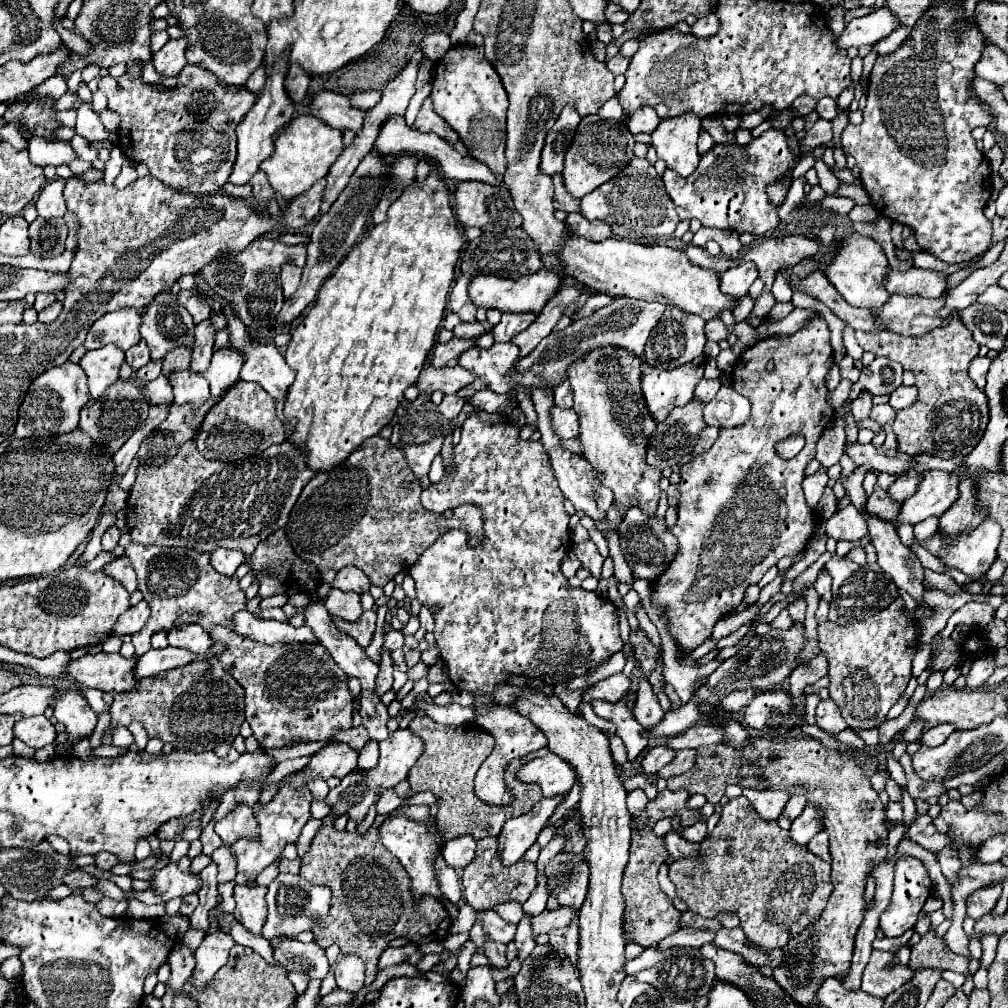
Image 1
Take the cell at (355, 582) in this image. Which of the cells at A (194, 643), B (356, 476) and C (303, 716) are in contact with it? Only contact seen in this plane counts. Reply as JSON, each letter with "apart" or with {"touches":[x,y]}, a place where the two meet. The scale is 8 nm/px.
{"A":"apart","B":{"touches":[358,568]},"C":"apart"}

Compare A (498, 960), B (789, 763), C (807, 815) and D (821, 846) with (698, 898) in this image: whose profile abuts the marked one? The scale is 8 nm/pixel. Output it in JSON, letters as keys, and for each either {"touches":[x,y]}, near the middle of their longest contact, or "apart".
{"A":"apart","B":{"touches":[823,909]},"C":{"touches":[793,841]},"D":{"touches":[815,855]}}

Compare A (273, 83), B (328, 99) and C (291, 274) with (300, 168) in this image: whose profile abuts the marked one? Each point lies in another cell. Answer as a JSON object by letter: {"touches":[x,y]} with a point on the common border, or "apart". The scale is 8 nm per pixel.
{"A":{"touches":[272,142]},"B":{"touches":[325,122]},"C":"apart"}

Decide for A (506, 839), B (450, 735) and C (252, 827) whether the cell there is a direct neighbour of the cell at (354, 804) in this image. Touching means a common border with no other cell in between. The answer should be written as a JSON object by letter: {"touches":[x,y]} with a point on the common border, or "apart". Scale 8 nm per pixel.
{"A":"apart","B":{"touches":[420,754]},"C":"apart"}

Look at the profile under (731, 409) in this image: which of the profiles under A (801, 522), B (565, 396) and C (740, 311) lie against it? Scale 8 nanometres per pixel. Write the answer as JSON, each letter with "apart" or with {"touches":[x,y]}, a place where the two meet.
{"A":{"touches":[743,396]},"B":"apart","C":"apart"}

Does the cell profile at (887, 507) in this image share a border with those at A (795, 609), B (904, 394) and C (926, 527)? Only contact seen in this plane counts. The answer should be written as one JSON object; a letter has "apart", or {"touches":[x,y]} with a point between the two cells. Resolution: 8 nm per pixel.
{"A":"apart","B":"apart","C":"apart"}

